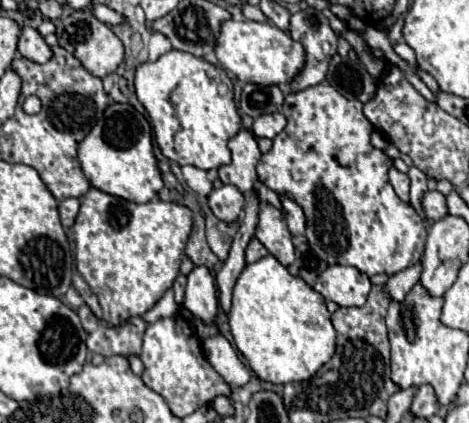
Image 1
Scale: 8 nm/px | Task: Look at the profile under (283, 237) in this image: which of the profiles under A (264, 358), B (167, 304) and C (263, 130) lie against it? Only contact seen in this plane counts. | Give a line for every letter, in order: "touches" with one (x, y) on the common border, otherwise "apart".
A: touches (278, 260)
B: apart
C: apart

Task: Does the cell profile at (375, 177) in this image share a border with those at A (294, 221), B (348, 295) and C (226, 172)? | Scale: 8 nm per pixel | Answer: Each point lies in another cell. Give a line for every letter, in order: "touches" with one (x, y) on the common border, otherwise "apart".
A: touches (299, 206)
B: touches (351, 266)
C: touches (256, 168)

